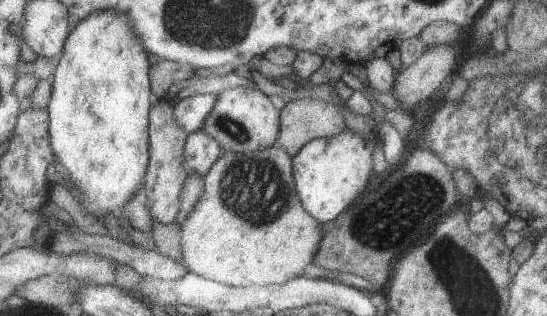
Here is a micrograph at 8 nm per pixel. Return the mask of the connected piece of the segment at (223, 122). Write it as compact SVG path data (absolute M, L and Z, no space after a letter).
M237 86L218 94L217 103L208 115L204 131L214 137L227 152L246 154L276 145L281 131L282 110L277 109L271 97L258 88Z

